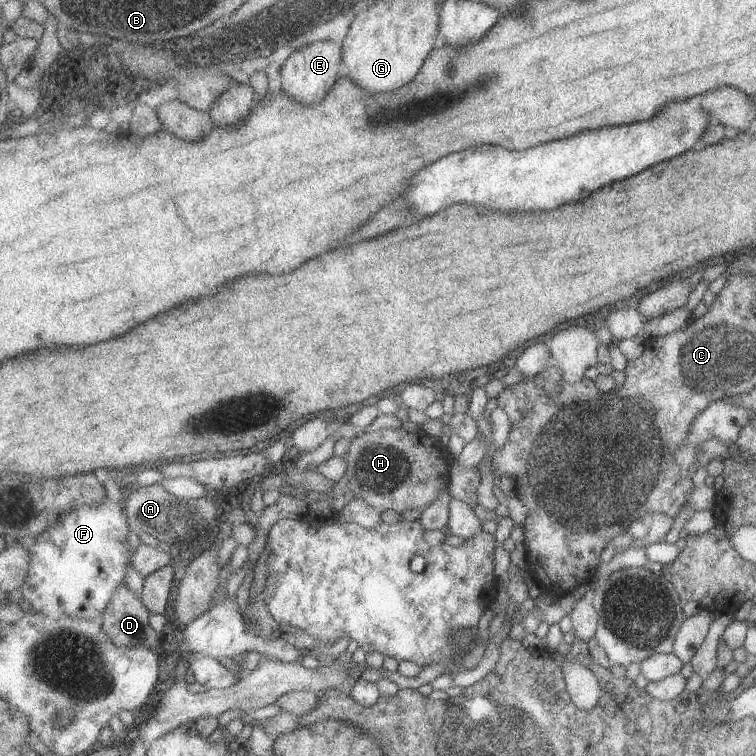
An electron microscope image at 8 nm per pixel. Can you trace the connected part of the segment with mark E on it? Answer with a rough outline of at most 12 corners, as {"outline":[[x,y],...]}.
{"outline":[[343,44],[294,49],[282,67],[284,90],[320,104],[345,73]]}

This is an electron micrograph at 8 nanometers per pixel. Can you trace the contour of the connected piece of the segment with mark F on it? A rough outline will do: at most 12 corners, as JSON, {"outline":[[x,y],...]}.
{"outline":[[125,504],[27,542],[32,611],[98,620],[133,562]]}

